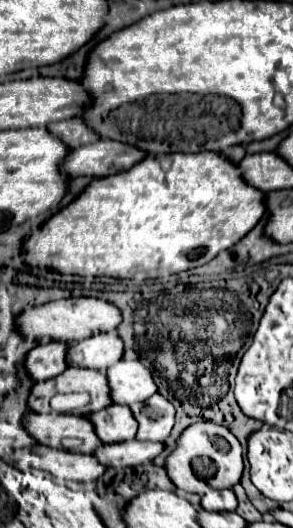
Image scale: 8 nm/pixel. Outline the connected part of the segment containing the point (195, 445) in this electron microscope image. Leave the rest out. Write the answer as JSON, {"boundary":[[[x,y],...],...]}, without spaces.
{"boundary":[[[205,421],[205,423],[195,423],[189,429],[183,431],[177,449],[167,457],[165,469],[171,477],[171,481],[187,491],[187,493],[197,493],[205,491],[205,487],[215,487],[215,489],[231,489],[241,481],[243,473],[243,445],[239,439],[223,425]]]}

